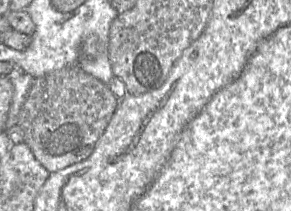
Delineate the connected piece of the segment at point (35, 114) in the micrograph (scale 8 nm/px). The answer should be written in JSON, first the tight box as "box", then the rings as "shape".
{"box":[18,66,119,173],"shape":[[[79,66],[65,67],[36,78],[20,110],[18,124],[24,133],[24,143],[48,172],[55,173],[87,159],[115,113],[119,99],[108,85],[86,73]]]}

